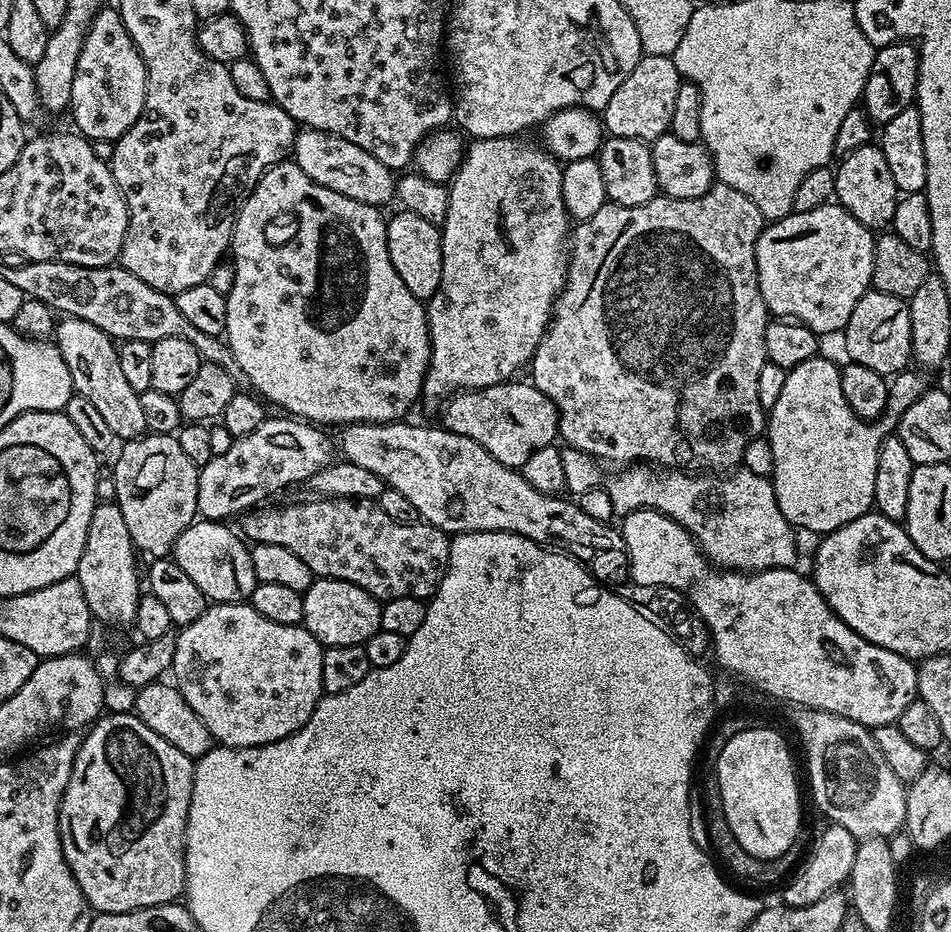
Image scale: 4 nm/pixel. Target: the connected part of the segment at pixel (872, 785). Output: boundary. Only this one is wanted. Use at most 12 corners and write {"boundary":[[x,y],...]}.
{"boundary":[[800,708],[796,732],[827,819],[892,838],[908,793],[871,731]]}

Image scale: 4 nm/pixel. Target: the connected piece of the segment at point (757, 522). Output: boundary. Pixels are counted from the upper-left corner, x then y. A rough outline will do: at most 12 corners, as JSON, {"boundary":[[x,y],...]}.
{"boundary":[[621,467],[617,517],[653,508],[742,572],[796,568],[767,476]]}

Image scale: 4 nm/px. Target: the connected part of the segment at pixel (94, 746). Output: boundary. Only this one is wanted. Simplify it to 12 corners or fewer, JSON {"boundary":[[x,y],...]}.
{"boundary":[[83,733],[62,854],[97,912],[185,895],[193,757]]}

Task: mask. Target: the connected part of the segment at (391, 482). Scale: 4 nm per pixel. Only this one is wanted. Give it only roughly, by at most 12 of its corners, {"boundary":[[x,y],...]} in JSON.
{"boundary":[[345,424],[339,455],[449,534],[513,532],[601,582],[624,534],[443,426]]}

